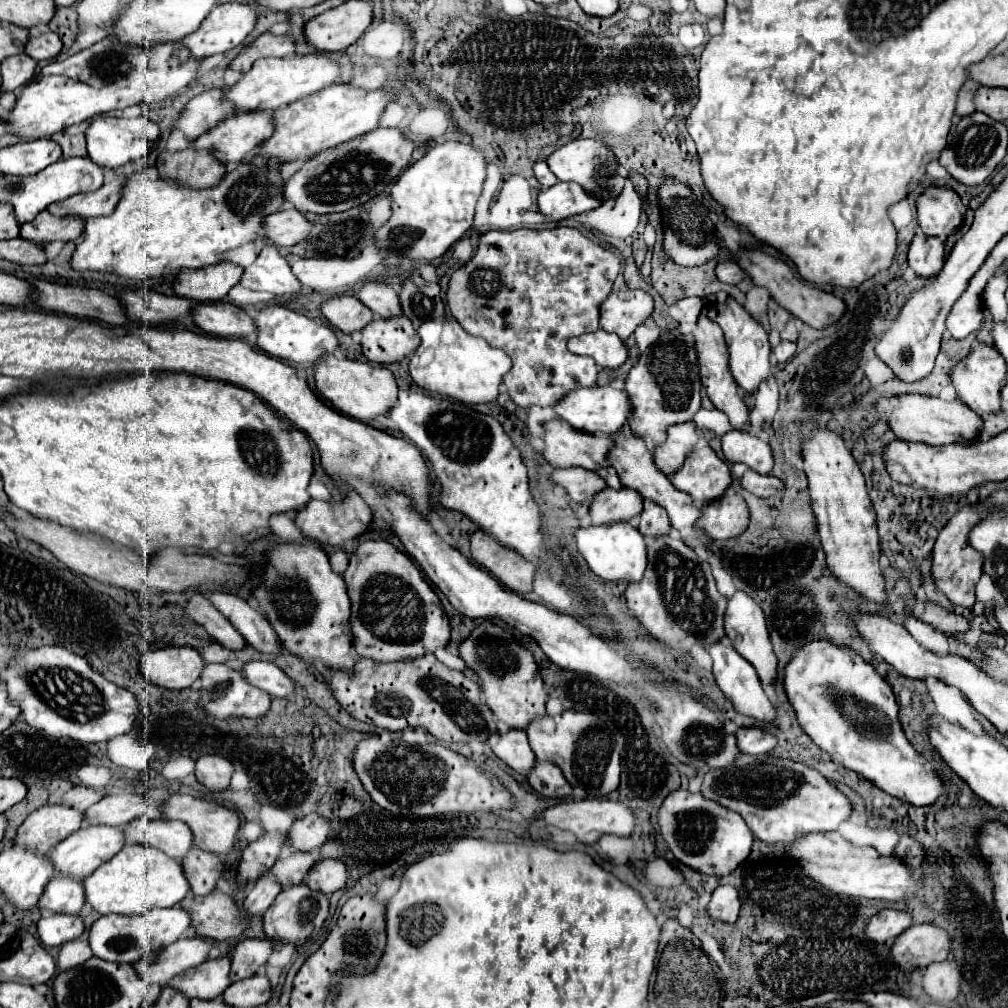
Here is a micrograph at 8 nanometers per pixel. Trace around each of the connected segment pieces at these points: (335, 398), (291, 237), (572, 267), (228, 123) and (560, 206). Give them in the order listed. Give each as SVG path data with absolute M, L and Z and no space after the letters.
M327 354L321 356L321 360L313 366L313 376L319 394L329 400L335 410L361 422L369 422L379 414L387 414L385 410L389 410L397 402L397 382L393 374L381 364L373 366L367 362Z
M289 208L265 218L263 236L273 240L277 246L293 246L301 240L307 240L311 228L313 222L309 222L297 208Z
M557 226L551 230L485 232L479 236L475 256L453 272L447 288L447 304L461 326L465 324L469 314L471 318L477 318L479 314L487 322L479 324L483 332L487 328L487 332L481 336L485 336L491 346L501 348L513 360L513 366L505 374L503 382L507 394L517 406L553 406L569 390L595 386L599 372L597 364L593 362L593 358L573 356L567 350L567 340L571 336L579 336L587 330L599 328L599 306L611 292L619 268L621 260L615 256L613 250L589 240L577 228Z
M267 110L237 112L233 118L223 120L217 128L201 134L193 146L211 150L221 162L241 162L247 152L263 144L273 134L273 116Z
M557 182L551 188L541 188L537 196L537 208L543 216L547 216L545 222L559 222L569 216L593 210L599 204L599 200L589 196L575 182Z

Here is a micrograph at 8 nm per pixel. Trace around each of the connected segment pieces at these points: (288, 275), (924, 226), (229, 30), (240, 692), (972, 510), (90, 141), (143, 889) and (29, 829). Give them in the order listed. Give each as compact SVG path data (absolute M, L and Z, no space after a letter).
M265 246L257 260L245 268L241 284L249 290L265 290L275 296L299 292L301 284L289 268L289 262L275 246Z
M929 186L917 198L919 226L929 236L947 238L961 226L965 210L967 208L961 202L959 194L951 188Z
M219 4L203 20L197 32L183 38L183 46L187 46L195 58L209 58L241 46L255 26L257 12L249 4Z
M209 664L201 676L201 706L205 712L209 712L215 718L229 718L229 716L249 716L259 718L265 716L271 704L271 696L263 690L257 690L245 678L239 670L229 668L227 664Z
M967 504L965 508L961 508L947 522L947 526L939 532L933 554L931 554L931 560L933 560L931 576L935 580L935 586L949 598L951 604L961 606L961 608L973 608L973 604L975 604L975 584L979 582L979 576L981 576L979 572L983 572L983 570L979 570L979 552L969 546L967 534L971 530L971 526L975 522L979 522L979 518L985 514L987 512L979 504Z
M101 116L101 118L93 120L91 126L87 128L87 152L95 164L115 170L127 162L141 158L149 150L149 146L159 140L159 136L161 136L159 126L151 120L147 120L145 116L135 116L135 118Z
M125 844L115 858L101 864L101 868L85 878L87 902L101 914L147 914L153 908L171 908L179 904L187 892L189 882L181 862L161 854L161 850L137 844Z
M49 804L41 806L29 814L29 818L17 830L15 844L35 848L37 852L45 854L63 838L73 834L85 824L85 814L71 806L63 804Z

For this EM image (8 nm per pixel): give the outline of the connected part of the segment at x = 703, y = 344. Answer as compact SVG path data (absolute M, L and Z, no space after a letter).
M699 316L699 322L697 322L697 330L693 332L693 338L695 338L695 348L697 348L697 356L699 356L699 372L701 372L701 382L707 390L707 396L709 400L721 410L727 414L729 422L733 428L741 430L745 426L745 422L749 422L749 408L747 404L743 402L743 396L739 394L739 386L737 382L733 380L731 376L731 370L729 370L729 348L725 344L725 338L723 338L723 330L711 322L707 316Z

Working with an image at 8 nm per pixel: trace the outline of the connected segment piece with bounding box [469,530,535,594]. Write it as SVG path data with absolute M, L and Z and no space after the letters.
M477 530L469 538L471 556L477 564L489 570L503 586L517 594L527 594L533 590L533 572L535 564L531 560L521 558L513 550L499 546L489 534Z

